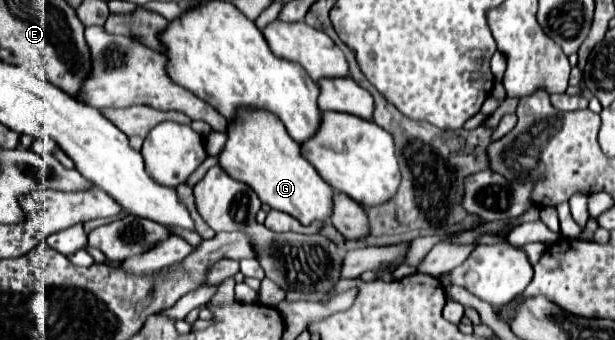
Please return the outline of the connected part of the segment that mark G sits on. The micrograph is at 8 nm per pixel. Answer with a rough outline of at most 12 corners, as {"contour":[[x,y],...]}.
{"contour":[[271,112],[227,124],[219,166],[301,224],[333,188]]}

